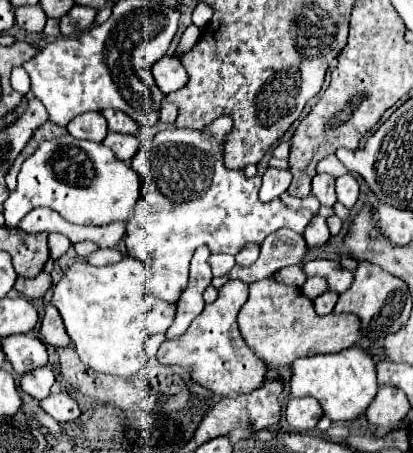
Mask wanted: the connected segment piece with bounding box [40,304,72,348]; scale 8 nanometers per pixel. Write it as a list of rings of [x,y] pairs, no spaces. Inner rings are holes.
[[[46,304],[44,306],[44,318],[42,318],[42,326],[40,326],[40,334],[44,336],[44,340],[56,348],[60,346],[68,346],[72,340],[68,338],[66,330],[64,330],[64,324],[62,324],[62,318],[60,318],[60,312],[52,306],[52,304]]]

